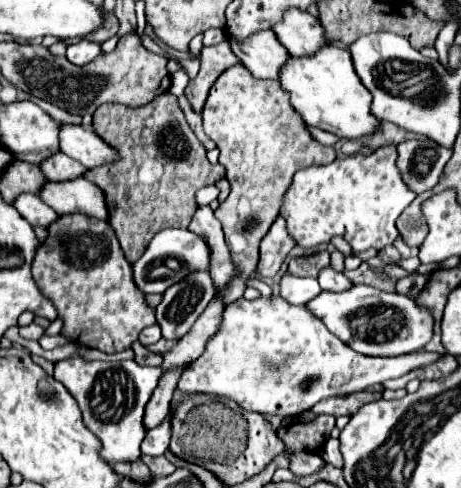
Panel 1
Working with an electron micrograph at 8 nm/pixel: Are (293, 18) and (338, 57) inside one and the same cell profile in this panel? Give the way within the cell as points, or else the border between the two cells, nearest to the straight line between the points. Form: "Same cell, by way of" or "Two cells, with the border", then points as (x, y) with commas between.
Two cells, with the border (290, 55), (310, 56), (310, 53), (315, 53), (322, 45), (328, 43)

